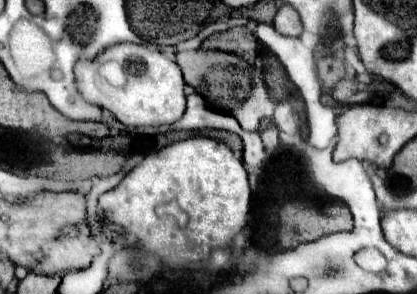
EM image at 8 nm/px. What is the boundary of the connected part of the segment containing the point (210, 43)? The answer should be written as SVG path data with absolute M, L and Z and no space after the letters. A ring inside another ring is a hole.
M232 28L228 32L218 32L202 42L204 50L224 50L242 56L246 62L254 62L258 54L258 42L246 28Z

